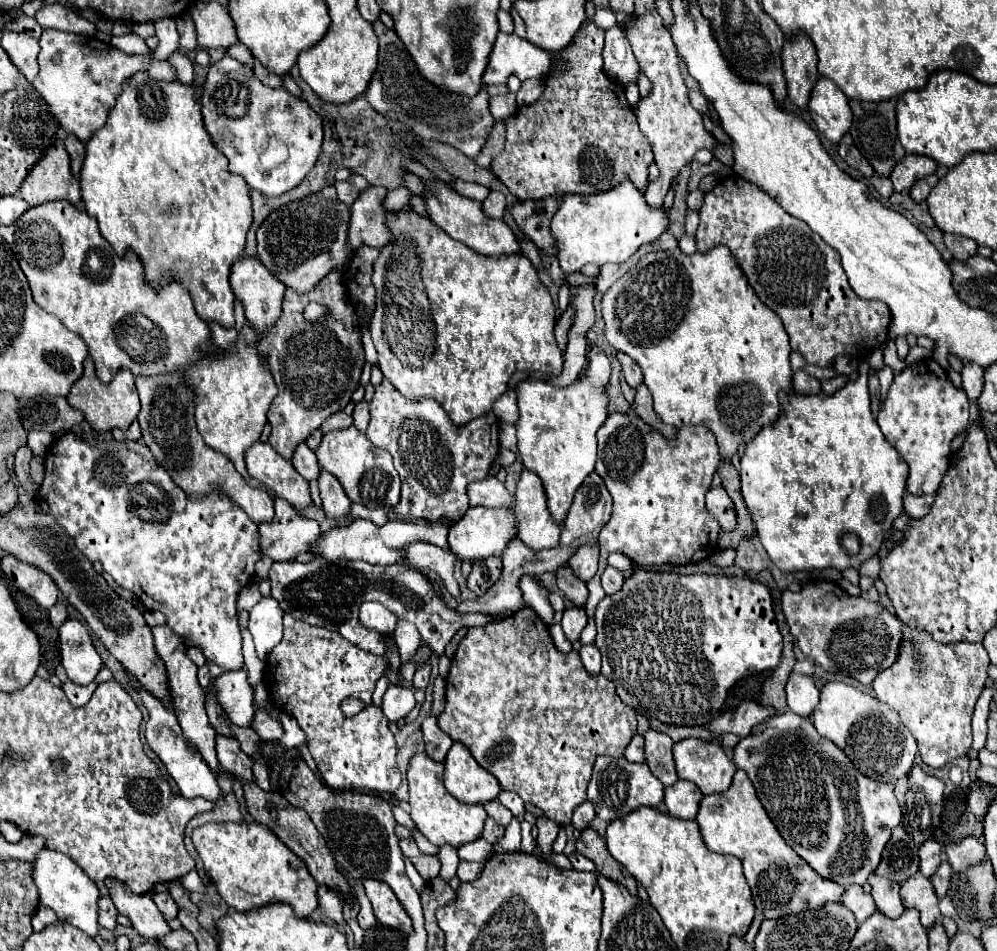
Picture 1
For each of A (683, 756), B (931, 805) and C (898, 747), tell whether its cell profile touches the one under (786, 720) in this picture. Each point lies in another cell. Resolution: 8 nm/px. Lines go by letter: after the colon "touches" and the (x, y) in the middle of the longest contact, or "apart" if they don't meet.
A: touches (733, 761)
B: touches (898, 802)
C: touches (846, 754)

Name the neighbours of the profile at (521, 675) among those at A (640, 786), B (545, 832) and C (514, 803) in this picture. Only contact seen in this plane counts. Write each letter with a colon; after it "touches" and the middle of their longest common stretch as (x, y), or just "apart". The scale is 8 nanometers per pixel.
A: touches (592, 766)
B: touches (552, 820)
C: touches (514, 793)

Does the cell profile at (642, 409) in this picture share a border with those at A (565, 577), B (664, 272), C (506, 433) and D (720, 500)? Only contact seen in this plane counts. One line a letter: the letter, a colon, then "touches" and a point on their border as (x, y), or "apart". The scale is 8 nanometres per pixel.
A: apart
B: touches (656, 411)
C: apart
D: apart

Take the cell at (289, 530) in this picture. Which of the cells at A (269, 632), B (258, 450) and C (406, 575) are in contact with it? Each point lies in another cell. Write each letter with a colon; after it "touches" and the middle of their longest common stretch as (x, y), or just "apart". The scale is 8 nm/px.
A: apart
B: touches (289, 502)
C: touches (283, 561)

